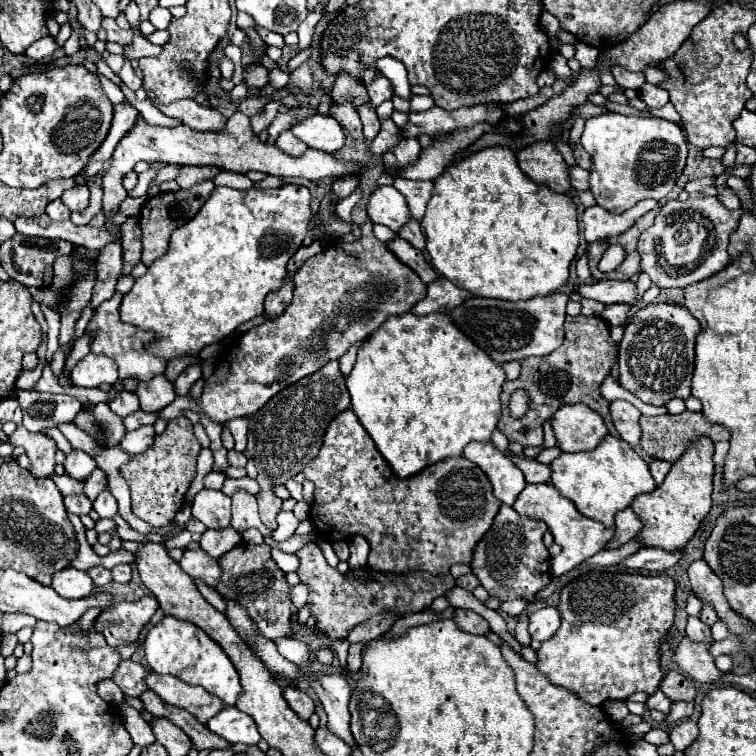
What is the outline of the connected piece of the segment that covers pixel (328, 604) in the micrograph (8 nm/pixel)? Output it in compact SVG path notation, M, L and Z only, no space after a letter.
M307 544L295 554L301 561L297 575L301 577L301 581L309 583L311 589L307 603L313 605L311 615L317 619L317 629L325 631L333 639L345 639L355 625L365 623L375 615L393 613L395 617L405 617L409 613L419 613L427 609L435 597L455 587L455 579L451 575L447 577L435 577L429 573L395 575L395 573L379 573L373 571L371 567L341 575L337 569L329 567L323 551L317 544Z

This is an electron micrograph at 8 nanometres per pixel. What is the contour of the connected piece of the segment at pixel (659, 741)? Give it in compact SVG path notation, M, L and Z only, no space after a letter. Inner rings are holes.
M651 729L649 733L645 733L643 739L649 741L649 743L653 743L653 745L663 745L663 743L669 741L669 733L663 731L663 729Z

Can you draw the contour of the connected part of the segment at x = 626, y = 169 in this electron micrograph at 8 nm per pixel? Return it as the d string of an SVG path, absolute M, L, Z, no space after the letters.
M607 113L585 121L585 131L581 135L581 145L591 155L591 171L589 171L589 189L595 197L595 201L611 211L611 213L623 213L631 209L641 199L657 199L663 201L675 187L675 181L685 169L687 161L687 139L679 125L665 121L665 119L643 119L633 115L619 115L619 113Z

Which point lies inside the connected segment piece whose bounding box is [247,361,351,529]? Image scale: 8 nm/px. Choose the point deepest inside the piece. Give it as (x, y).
(287, 432)

